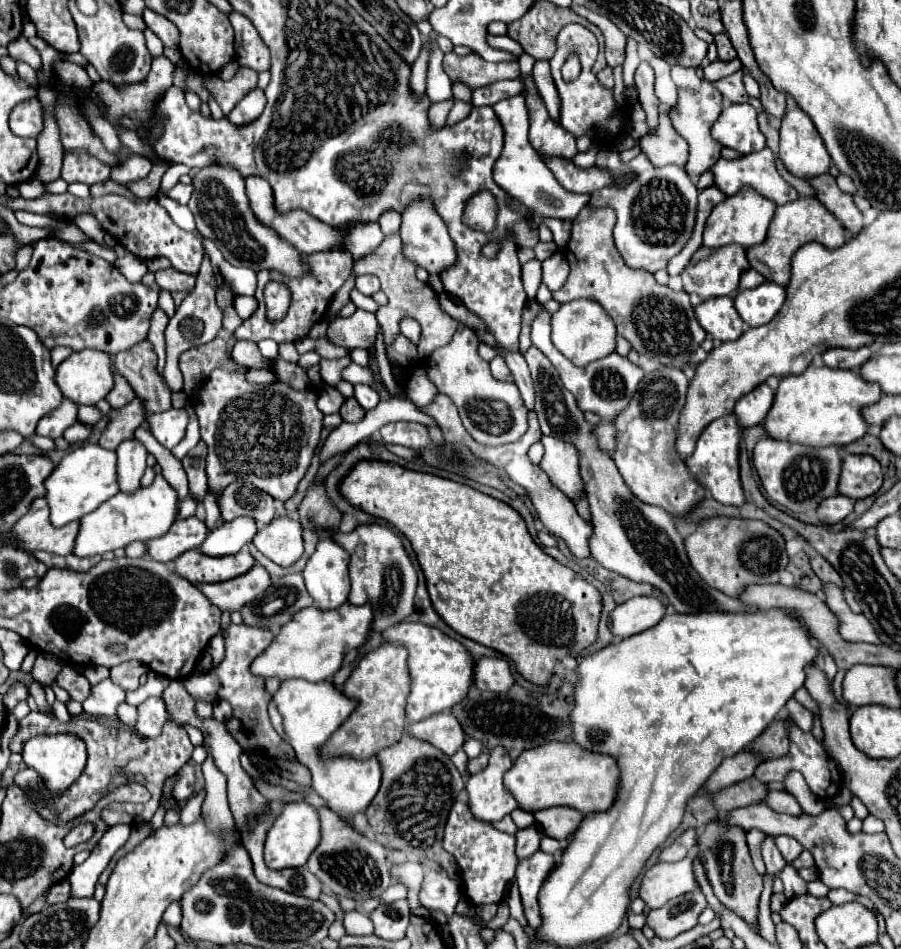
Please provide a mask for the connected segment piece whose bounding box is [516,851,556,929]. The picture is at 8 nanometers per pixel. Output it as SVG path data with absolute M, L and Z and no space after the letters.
M538 851L538 853L534 853L526 859L520 859L520 863L518 863L516 881L518 881L518 887L520 887L524 913L526 913L528 925L532 929L538 929L542 925L538 893L540 893L546 877L554 869L554 863L556 863L554 857L548 855L548 853L542 853L542 851Z

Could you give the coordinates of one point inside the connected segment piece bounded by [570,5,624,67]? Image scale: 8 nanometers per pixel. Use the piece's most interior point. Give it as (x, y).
(614, 40)

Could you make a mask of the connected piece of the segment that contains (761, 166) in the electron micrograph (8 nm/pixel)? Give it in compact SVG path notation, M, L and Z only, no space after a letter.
M768 147L762 153L750 153L746 157L738 157L738 159L732 159L732 161L718 159L718 163L710 171L714 175L714 187L720 189L724 195L734 195L734 193L738 193L740 187L748 185L748 187L754 187L764 197L772 199L776 205L784 205L784 203L790 203L790 201L798 199L796 189L792 185L788 185L782 179L782 175L778 173L776 157L774 157L774 153Z

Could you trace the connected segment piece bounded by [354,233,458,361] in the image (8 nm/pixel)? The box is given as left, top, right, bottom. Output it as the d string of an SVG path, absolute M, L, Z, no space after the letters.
M400 233L388 235L388 241L384 241L380 245L380 249L378 249L378 253L374 257L366 257L364 261L354 263L354 275L362 275L362 273L376 275L380 280L381 290L388 298L388 307L382 309L382 315L376 315L378 323L384 329L384 345L386 347L392 345L394 339L400 334L400 321L404 317L416 319L421 325L421 342L418 343L418 358L420 360L426 360L434 349L444 347L444 345L448 345L452 341L452 335L458 329L458 321L454 321L452 317L446 317L444 313L440 313L438 303L436 303L436 293L432 291L432 287L416 279L416 263L410 261L402 253Z

